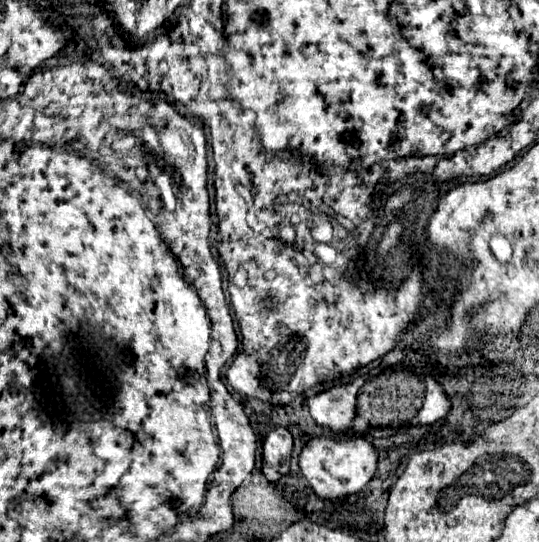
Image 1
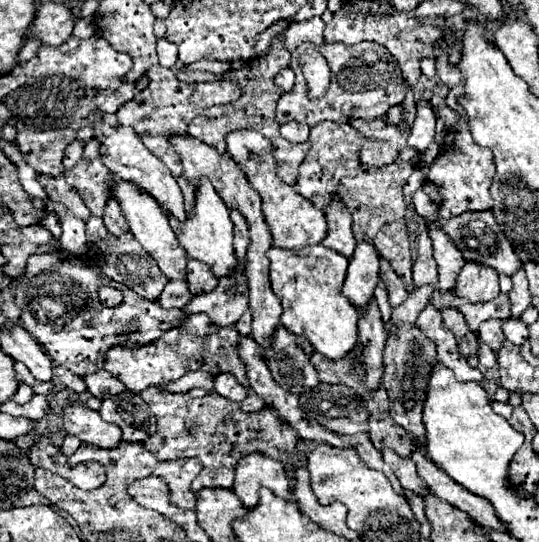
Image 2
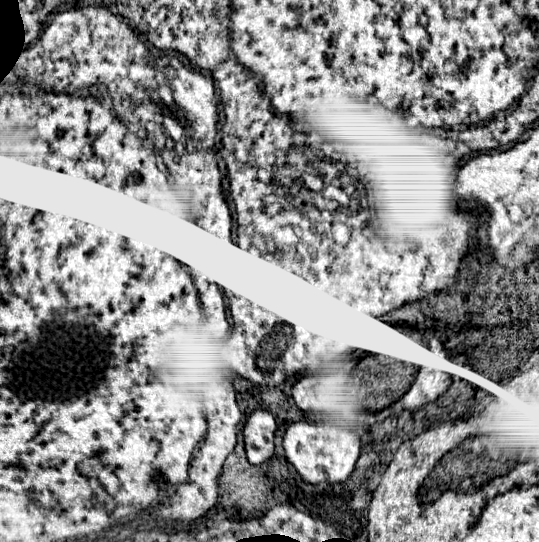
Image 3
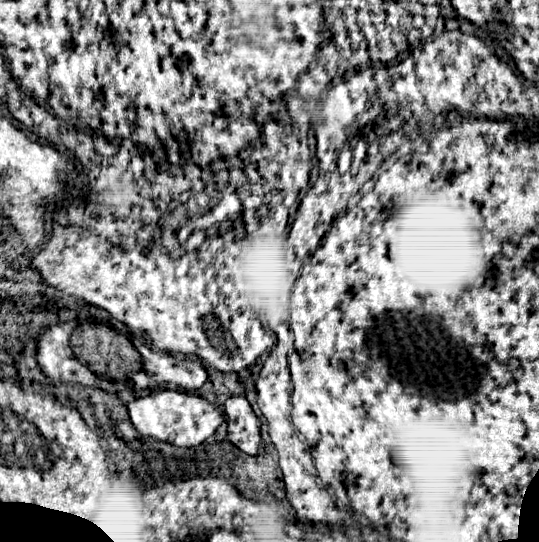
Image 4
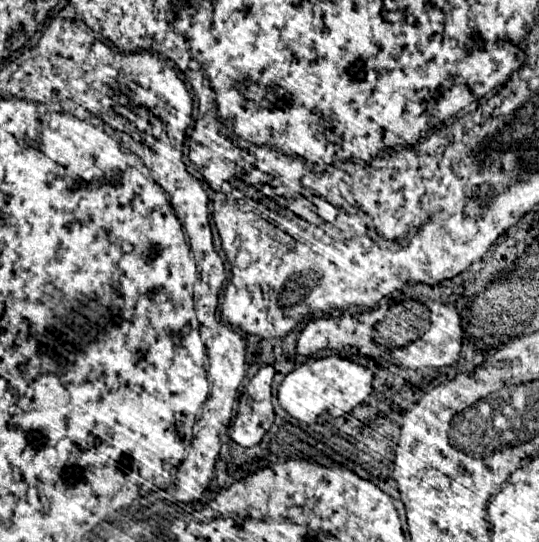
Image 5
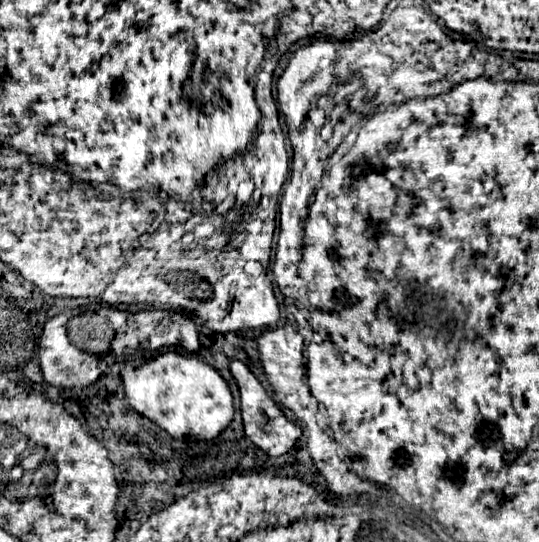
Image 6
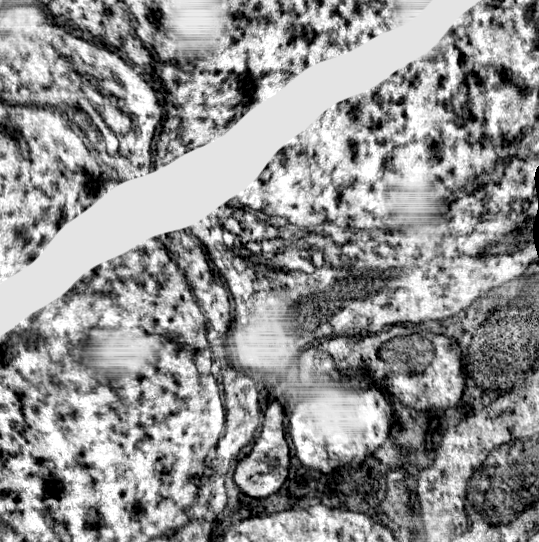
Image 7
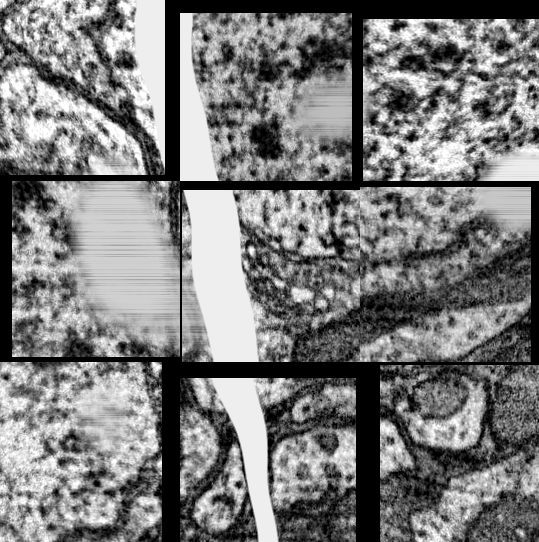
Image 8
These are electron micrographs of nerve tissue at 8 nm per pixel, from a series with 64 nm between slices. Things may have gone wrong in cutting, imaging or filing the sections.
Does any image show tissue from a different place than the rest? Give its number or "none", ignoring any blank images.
2

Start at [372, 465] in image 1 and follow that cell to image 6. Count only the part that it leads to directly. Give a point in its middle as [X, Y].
[183, 396]

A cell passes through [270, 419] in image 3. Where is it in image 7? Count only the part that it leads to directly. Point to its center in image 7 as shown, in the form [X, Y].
[261, 474]

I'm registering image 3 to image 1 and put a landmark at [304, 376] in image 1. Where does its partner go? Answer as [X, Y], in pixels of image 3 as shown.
[287, 366]

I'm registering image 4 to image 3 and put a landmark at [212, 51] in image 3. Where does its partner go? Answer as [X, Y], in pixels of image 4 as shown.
[331, 60]

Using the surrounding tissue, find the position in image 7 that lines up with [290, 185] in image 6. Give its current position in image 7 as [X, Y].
[188, 234]

